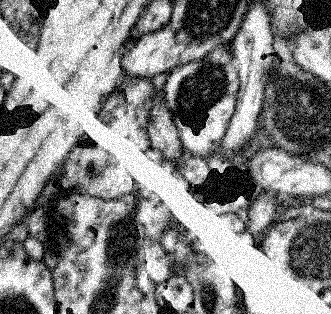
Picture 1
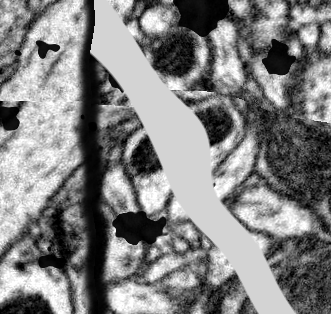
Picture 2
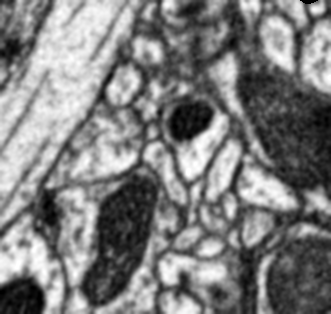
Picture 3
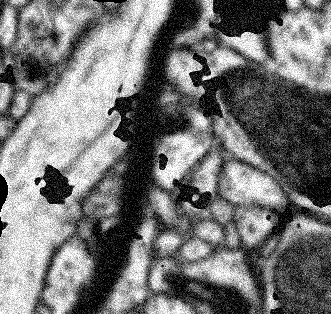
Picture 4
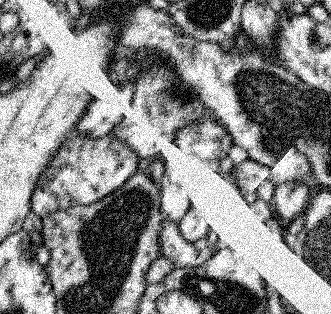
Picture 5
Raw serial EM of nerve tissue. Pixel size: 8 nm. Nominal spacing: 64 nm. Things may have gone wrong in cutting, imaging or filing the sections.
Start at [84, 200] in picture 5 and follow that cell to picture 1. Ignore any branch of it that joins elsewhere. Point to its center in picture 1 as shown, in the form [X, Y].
[105, 162]

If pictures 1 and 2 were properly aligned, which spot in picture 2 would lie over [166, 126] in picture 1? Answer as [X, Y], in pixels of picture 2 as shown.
[121, 178]

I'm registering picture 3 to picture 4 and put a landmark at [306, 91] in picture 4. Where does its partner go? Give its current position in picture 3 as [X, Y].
[319, 94]

